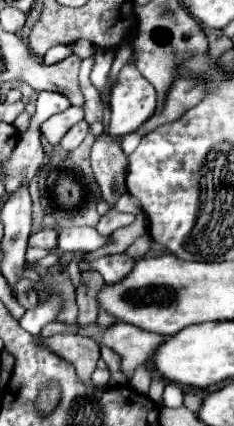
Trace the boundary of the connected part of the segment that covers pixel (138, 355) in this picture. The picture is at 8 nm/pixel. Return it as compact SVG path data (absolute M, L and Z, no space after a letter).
M51 322L49 326L43 328L45 338L59 334L59 332L77 332L81 336L93 338L99 344L107 344L121 356L123 372L127 376L131 376L139 364L147 362L155 354L155 350L167 340L167 336L139 330L137 326L127 324L127 322L119 322L111 328L107 328L105 332L101 332L97 324L87 326L87 328L77 328L77 326L65 326L61 322Z

